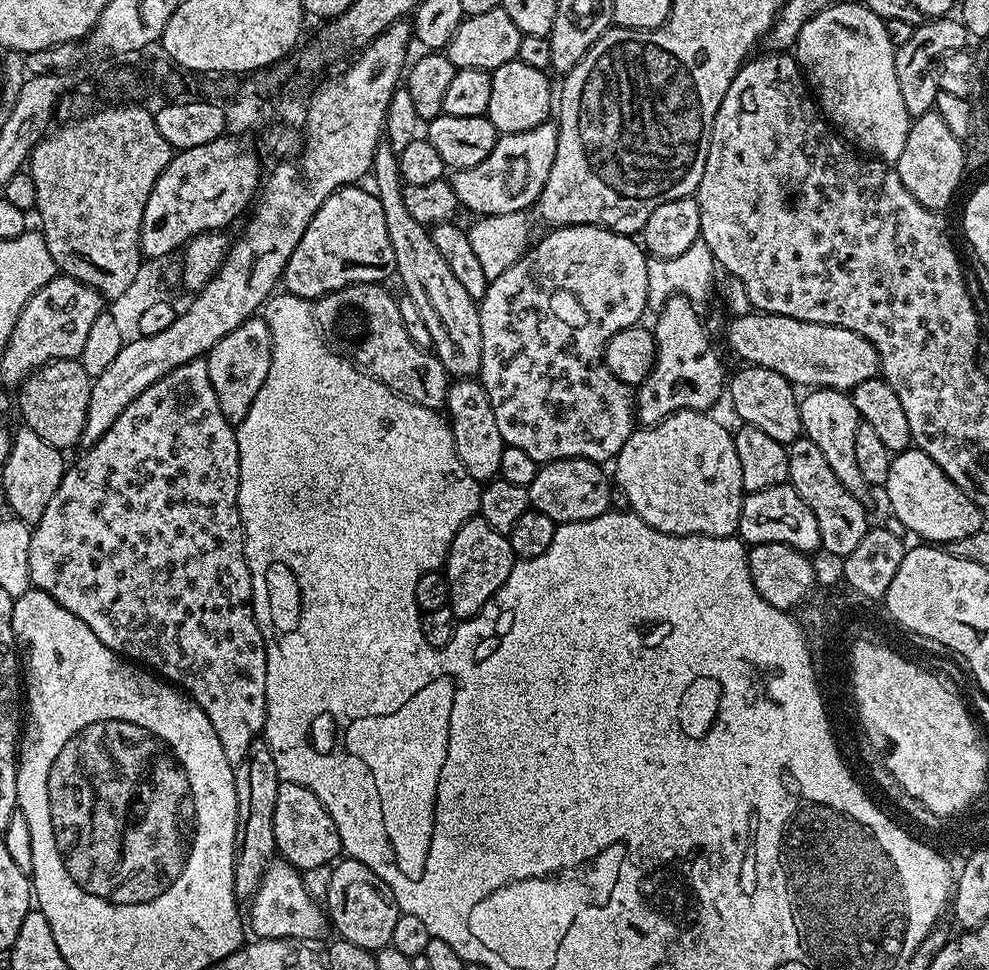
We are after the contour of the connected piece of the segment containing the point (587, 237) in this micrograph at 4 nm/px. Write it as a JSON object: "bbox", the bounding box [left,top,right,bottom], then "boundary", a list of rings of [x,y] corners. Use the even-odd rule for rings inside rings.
{"bbox":[478,224,649,466],"boundary":[[[575,224],[565,228],[552,228],[549,236],[529,247],[523,258],[514,262],[510,270],[498,274],[488,282],[488,290],[478,302],[482,330],[481,368],[478,373],[480,385],[486,390],[486,398],[490,398],[490,410],[494,410],[494,419],[498,422],[498,430],[502,433],[505,445],[517,448],[530,454],[534,462],[541,466],[552,464],[555,460],[595,460],[597,462],[615,461],[616,455],[626,446],[633,432],[638,427],[636,419],[636,394],[633,385],[622,382],[610,374],[604,361],[604,347],[618,330],[626,330],[641,323],[640,315],[646,312],[647,302],[647,268],[649,257],[639,243],[635,244],[632,236],[623,236],[621,232],[611,232],[609,228],[600,228],[597,224]]]}

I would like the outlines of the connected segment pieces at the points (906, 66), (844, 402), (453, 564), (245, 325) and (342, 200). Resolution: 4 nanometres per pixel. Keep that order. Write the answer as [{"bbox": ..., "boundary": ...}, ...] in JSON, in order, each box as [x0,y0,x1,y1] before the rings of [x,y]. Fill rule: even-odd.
[{"bbox":[894,15,970,118],"boundary":[[[951,15],[925,19],[912,29],[910,39],[899,45],[894,58],[894,74],[898,74],[898,90],[902,90],[902,102],[906,102],[909,117],[915,118],[933,111],[936,95],[941,92],[936,80],[937,63],[949,52],[967,49],[970,37],[966,26],[959,18]]]},{"bbox":[799,388,870,501],"boundary":[[[814,388],[805,391],[799,397],[799,401],[800,417],[804,427],[803,435],[810,442],[814,442],[818,450],[822,450],[822,455],[834,469],[838,482],[842,482],[842,486],[846,486],[846,490],[850,490],[854,498],[867,501],[870,485],[866,482],[866,478],[862,478],[854,451],[854,438],[858,434],[858,426],[862,421],[851,395],[833,388]]]},{"bbox":[446,518,514,621],"boundary":[[[473,518],[465,522],[454,534],[446,561],[446,575],[450,582],[448,607],[456,615],[457,621],[476,616],[486,606],[486,602],[506,582],[514,557],[507,535],[485,520]]]},{"bbox":[207,318,272,425],"boundary":[[[253,318],[242,322],[222,342],[218,342],[207,354],[210,370],[210,386],[214,386],[214,394],[218,394],[218,407],[232,425],[241,424],[250,414],[250,406],[254,398],[258,398],[258,390],[262,390],[262,382],[266,382],[266,374],[270,374],[272,361],[272,331],[263,318]]]},{"bbox":[282,186,396,302],"boundary":[[[349,186],[340,188],[310,218],[310,226],[306,226],[306,234],[294,246],[294,254],[284,267],[282,277],[283,287],[291,296],[297,296],[309,302],[315,302],[321,296],[330,294],[334,290],[342,290],[351,284],[378,284],[387,281],[387,276],[396,272],[395,252],[391,246],[389,231],[386,230],[386,217],[382,210],[382,203],[375,191],[360,188],[364,186]]]}]

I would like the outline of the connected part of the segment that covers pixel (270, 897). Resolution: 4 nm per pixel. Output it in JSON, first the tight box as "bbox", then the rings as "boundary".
{"bbox":[250,858,330,942],"boundary":[[[283,858],[268,865],[258,890],[250,897],[251,904],[250,932],[253,937],[262,940],[290,938],[317,942],[316,940],[322,939],[327,932],[330,932],[330,921],[325,909],[321,901],[314,899],[306,890],[301,869],[295,868]]]}

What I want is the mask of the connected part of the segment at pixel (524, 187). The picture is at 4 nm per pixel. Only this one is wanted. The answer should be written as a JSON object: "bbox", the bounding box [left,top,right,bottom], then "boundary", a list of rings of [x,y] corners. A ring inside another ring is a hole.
{"bbox":[450,122,559,217],"boundary":[[[545,122],[534,130],[525,132],[510,132],[501,135],[497,139],[494,150],[485,160],[478,162],[478,166],[458,168],[451,173],[450,183],[454,194],[460,199],[465,209],[477,212],[477,217],[501,216],[502,214],[514,214],[531,209],[539,201],[542,190],[546,186],[546,178],[550,178],[550,166],[554,166],[554,158],[558,150],[559,127],[555,123]]]}

